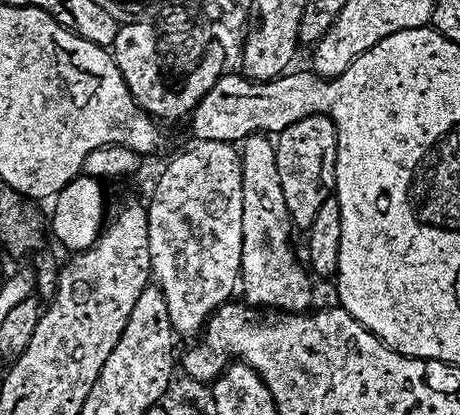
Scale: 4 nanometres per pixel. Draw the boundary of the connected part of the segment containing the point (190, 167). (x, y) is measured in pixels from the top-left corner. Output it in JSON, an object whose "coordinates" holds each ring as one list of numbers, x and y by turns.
{"coordinates":[[199,141,183,151,155,183,151,203,146,204,149,253,154,282,165,297,169,321,180,336,202,332,211,314,236,294,241,265,241,161,230,143]]}

